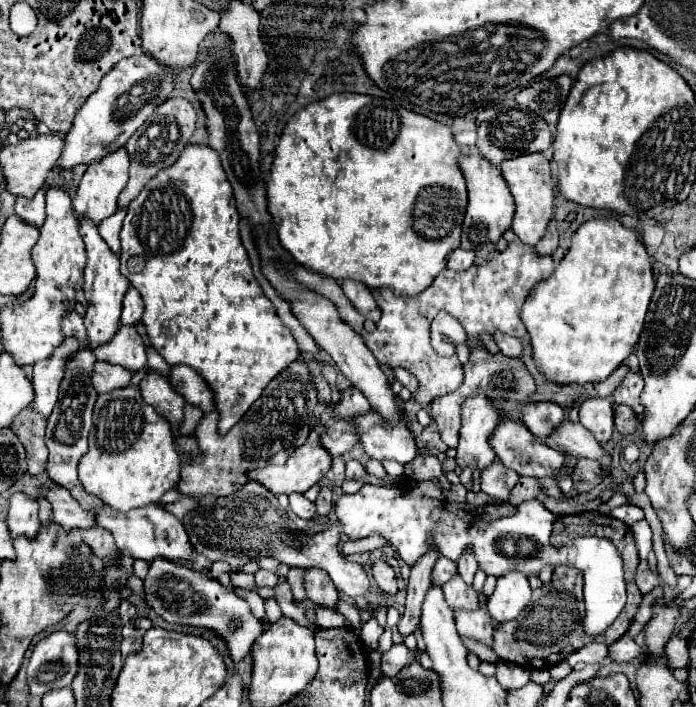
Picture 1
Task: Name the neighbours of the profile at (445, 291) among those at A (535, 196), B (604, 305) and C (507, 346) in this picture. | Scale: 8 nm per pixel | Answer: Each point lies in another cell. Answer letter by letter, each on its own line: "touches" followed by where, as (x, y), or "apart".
A: touches (525, 243)
B: touches (530, 293)
C: touches (504, 334)

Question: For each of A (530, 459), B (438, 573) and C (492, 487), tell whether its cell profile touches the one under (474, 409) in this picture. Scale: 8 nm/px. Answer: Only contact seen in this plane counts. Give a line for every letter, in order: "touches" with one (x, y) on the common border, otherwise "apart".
A: touches (491, 443)
B: apart
C: touches (489, 465)

